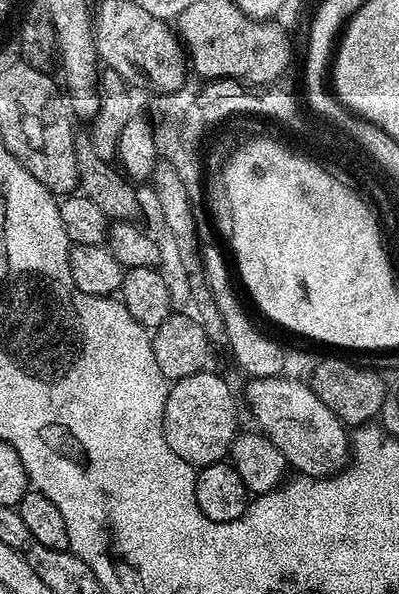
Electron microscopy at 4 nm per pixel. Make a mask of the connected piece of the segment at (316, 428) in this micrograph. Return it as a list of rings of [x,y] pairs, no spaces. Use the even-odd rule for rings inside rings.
[[[284,376],[254,378],[248,383],[245,398],[257,421],[256,429],[279,448],[288,465],[306,478],[330,478],[351,462],[351,434],[335,412],[323,404],[309,384]]]

